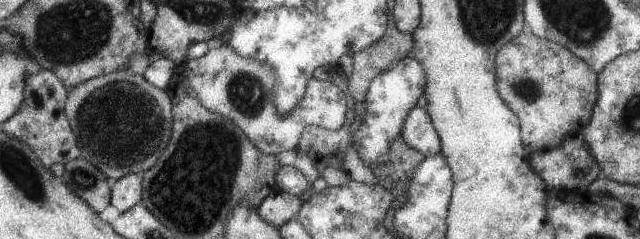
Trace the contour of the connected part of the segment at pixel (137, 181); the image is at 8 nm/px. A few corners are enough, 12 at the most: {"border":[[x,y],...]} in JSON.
{"border":[[142,173],[113,182],[111,204],[122,214],[140,204]]}

